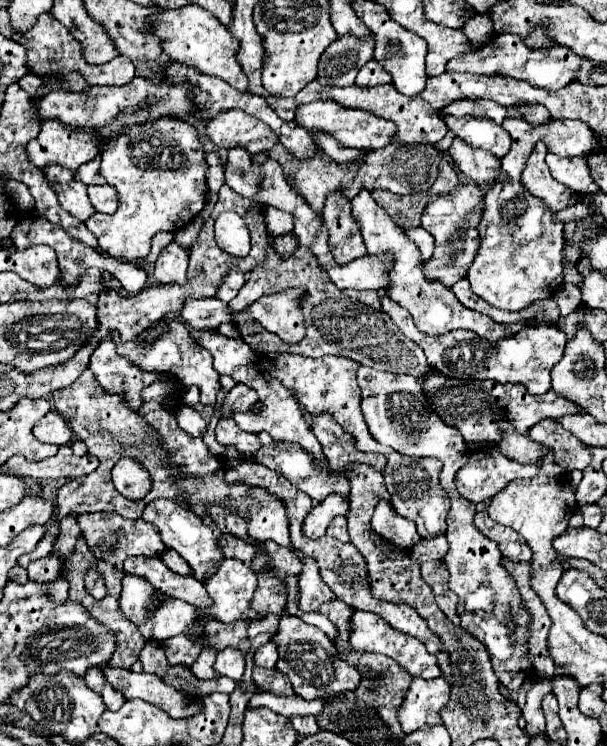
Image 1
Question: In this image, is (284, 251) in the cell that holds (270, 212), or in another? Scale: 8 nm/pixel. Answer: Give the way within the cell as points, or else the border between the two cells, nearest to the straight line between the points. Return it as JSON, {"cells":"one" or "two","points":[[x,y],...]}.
{"cells":"two","points":[[273,239],[281,235],[286,235],[287,233],[292,233]]}

